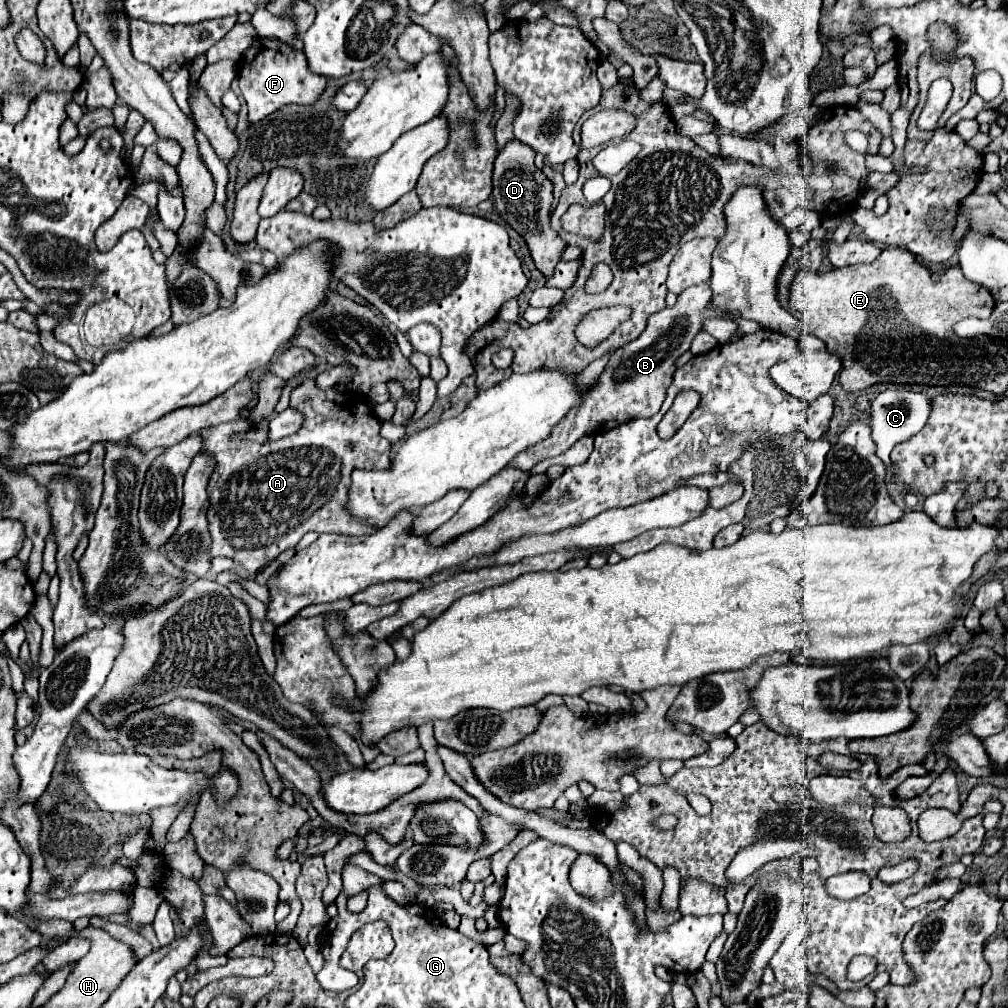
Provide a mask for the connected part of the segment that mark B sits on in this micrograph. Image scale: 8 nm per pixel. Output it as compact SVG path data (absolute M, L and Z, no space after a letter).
M704 281L700 285L692 285L686 291L682 291L678 295L678 301L674 307L666 307L666 309L650 315L648 325L642 331L642 335L638 339L634 339L632 343L622 345L610 357L610 361L608 361L604 373L598 377L598 383L594 385L594 389L590 389L588 393L582 395L582 403L574 405L564 415L564 419L560 419L560 423L552 427L550 435L544 441L518 453L508 463L508 467L520 469L520 471L530 471L542 459L564 453L578 439L582 439L586 435L594 437L594 435L610 431L626 421L656 415L666 399L666 391L676 373L678 357L690 349L692 339L702 329L700 309L702 309L702 305L710 303L710 297L712 297L710 281Z

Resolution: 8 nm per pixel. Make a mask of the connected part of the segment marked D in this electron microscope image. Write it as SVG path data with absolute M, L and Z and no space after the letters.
M510 141L498 153L494 163L494 209L526 241L534 265L546 279L554 275L558 261L562 259L562 251L566 249L562 237L550 227L550 205L554 201L552 189L552 181L542 173L542 169L536 167L534 151L526 143Z

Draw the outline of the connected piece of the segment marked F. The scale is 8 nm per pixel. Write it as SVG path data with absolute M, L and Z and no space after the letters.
M256 39L252 47L244 51L244 57L240 61L238 81L240 81L240 91L248 105L250 123L256 123L290 103L312 105L326 89L326 79L322 79L320 75L310 75L302 51L276 39Z

